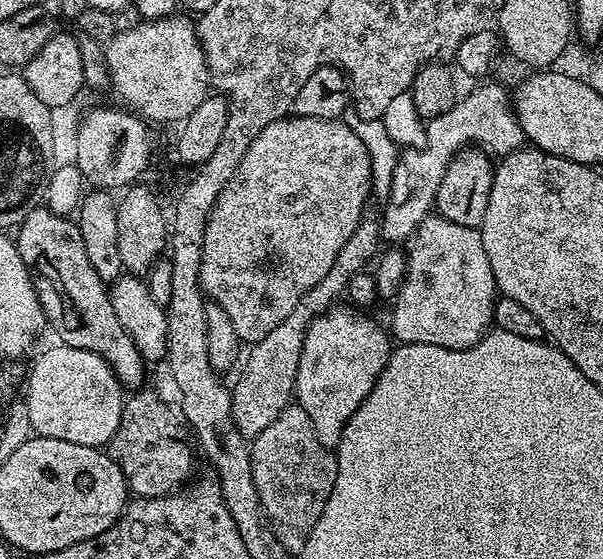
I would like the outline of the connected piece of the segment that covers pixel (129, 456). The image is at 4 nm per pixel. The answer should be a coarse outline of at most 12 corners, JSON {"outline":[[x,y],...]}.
{"outline":[[132,392],[109,452],[136,498],[192,480],[180,414]]}

